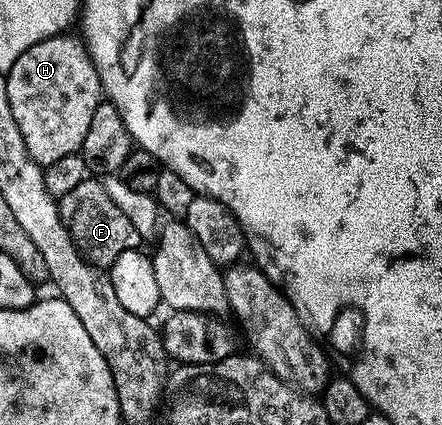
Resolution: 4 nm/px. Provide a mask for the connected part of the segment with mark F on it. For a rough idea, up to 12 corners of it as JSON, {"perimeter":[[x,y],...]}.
{"perimeter":[[98,179],[58,197],[79,253],[110,269],[140,247],[137,230]]}

